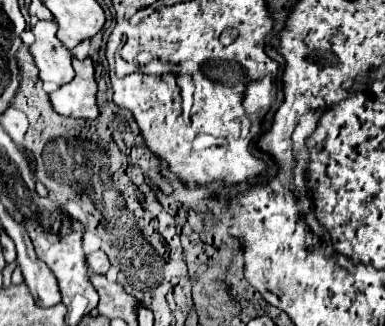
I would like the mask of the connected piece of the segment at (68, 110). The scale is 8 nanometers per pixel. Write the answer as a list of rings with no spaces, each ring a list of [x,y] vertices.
[[[74,58],[72,64],[76,70],[74,80],[54,90],[50,94],[50,104],[62,116],[94,120],[98,116],[98,106],[96,106],[96,80],[92,60]]]

